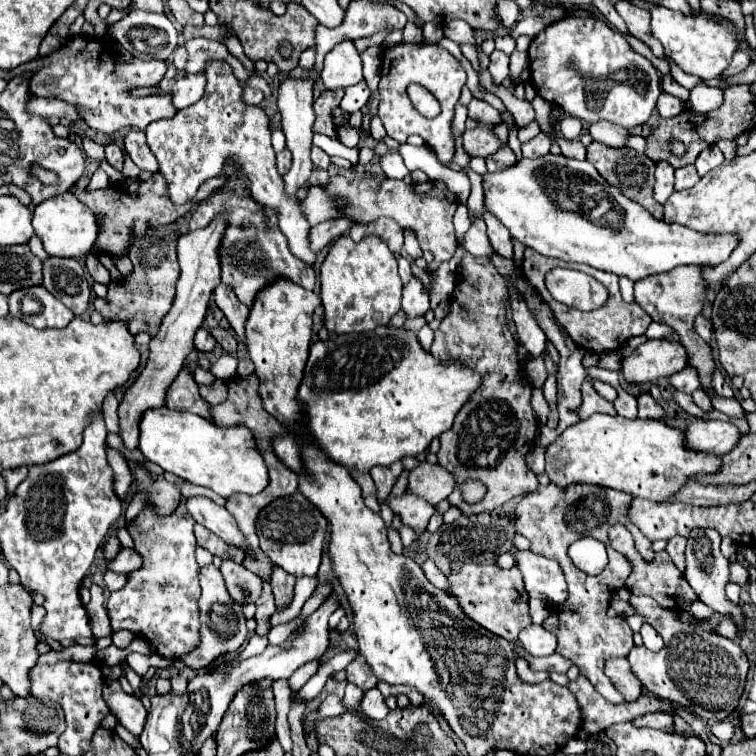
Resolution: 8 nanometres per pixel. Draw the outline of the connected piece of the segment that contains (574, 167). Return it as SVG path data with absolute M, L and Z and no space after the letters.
M552 153L540 159L522 159L520 163L498 173L486 173L484 203L508 227L510 235L526 247L562 261L586 263L594 269L614 273L618 277L628 277L632 281L672 271L678 265L716 267L724 263L740 243L738 235L708 235L678 223L664 223L654 219L640 203L628 199L606 179L602 179L592 163Z

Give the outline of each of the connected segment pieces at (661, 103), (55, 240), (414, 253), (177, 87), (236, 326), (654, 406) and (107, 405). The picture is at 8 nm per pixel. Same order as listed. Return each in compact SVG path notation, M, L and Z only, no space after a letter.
M662 91L658 97L658 103L656 103L656 109L658 109L660 117L676 117L684 109L684 103Z
M70 191L36 205L32 225L34 225L36 235L42 239L44 249L54 257L82 257L82 255L88 255L94 241L96 241L96 235L98 235L98 225L96 225L94 213Z
M410 229L404 231L404 251L406 251L406 255L412 257L412 259L422 257L422 249L420 249L420 245L418 245L418 239L416 239L414 231L410 231Z
M184 75L172 87L172 105L180 111L196 103L204 95L204 75Z
M220 283L214 289L214 297L216 297L216 305L218 309L226 315L230 327L236 331L236 335L240 337L240 341L246 345L246 337L244 337L244 325L248 319L248 307L244 307L244 303L240 303L232 291L232 287L224 287L224 283Z
M642 393L638 397L638 415L642 419L664 419L664 409L652 399L652 395Z
M114 393L108 395L108 399L104 401L102 413L104 413L106 429L108 429L110 433L118 433L118 431L120 431L120 425L118 425L118 399L116 399Z

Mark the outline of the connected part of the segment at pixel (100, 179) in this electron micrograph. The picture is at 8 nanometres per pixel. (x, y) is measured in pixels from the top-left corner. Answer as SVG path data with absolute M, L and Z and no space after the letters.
M98 168L92 175L90 182L86 188L87 191L95 191L109 187L110 177L101 168Z

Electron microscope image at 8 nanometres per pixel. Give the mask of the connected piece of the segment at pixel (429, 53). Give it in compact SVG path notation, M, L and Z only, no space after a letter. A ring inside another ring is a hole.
M398 43L392 47L384 47L382 51L382 73L380 73L380 103L378 103L378 117L384 123L386 133L396 139L398 143L406 143L410 135L420 135L426 145L434 149L440 163L448 165L454 157L454 135L450 123L454 119L454 105L460 99L460 91L466 83L466 71L462 69L460 61L450 55L440 45L422 45L422 43ZM410 83L418 83L426 87L438 101L440 101L440 115L434 119L422 117L412 101L408 99L406 87Z

